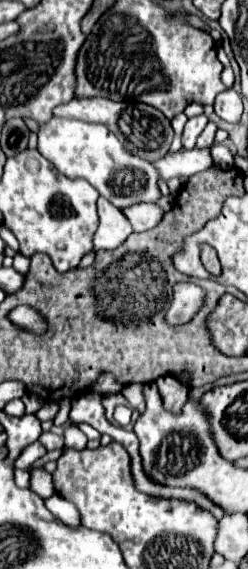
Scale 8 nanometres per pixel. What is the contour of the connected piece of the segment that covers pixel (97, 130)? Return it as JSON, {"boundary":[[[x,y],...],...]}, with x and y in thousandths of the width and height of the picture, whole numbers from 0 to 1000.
{"boundary":[[[210,204],[153,225],[153,267],[202,281],[258,309],[290,316],[355,316],[419,348],[435,348],[476,366],[524,362],[540,355],[629,355],[645,344],[629,327],[629,295],[605,285],[500,264],[484,246],[411,218],[347,218],[323,211]]]}

